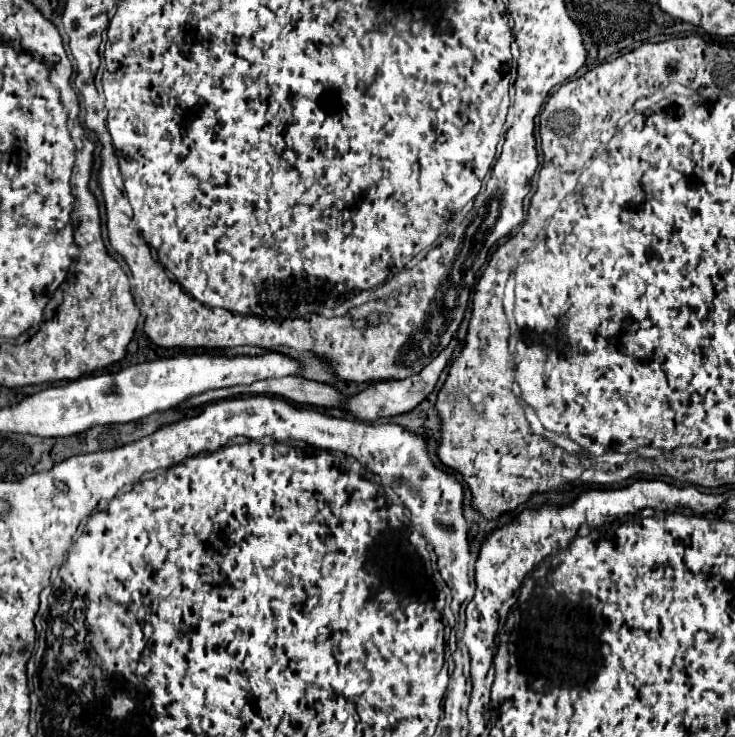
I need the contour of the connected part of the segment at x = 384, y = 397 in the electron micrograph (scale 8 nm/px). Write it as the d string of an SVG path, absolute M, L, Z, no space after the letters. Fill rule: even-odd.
M452 337L450 345L430 365L426 365L420 373L416 373L412 377L406 377L404 381L380 381L376 385L370 385L368 389L364 389L362 393L354 395L348 401L346 411L350 411L356 419L362 419L362 421L378 421L382 417L392 417L392 415L402 415L402 413L412 411L416 405L420 405L422 399L426 399L434 391L436 381L438 381L440 373L444 371L444 367L448 365L448 361L450 361L456 347L458 347L458 339Z

